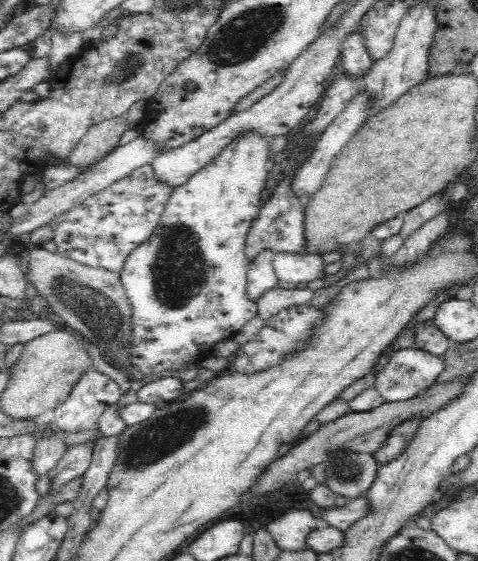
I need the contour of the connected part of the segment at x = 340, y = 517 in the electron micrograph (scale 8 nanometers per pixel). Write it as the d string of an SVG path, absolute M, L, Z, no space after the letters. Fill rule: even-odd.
M366 495L358 496L354 499L348 499L345 504L340 507L326 509L320 518L322 525L334 526L338 530L348 530L352 524L364 518L371 513Z

